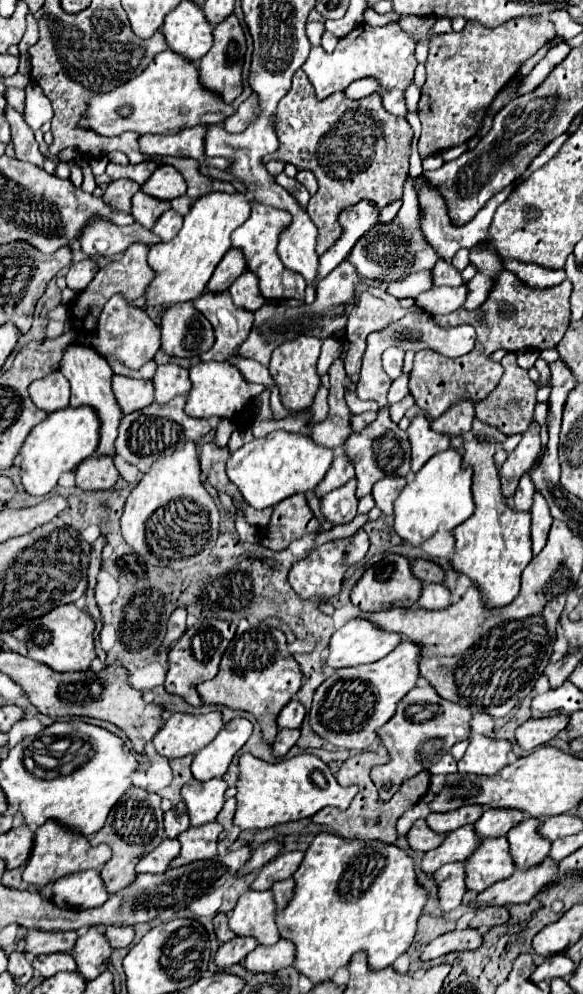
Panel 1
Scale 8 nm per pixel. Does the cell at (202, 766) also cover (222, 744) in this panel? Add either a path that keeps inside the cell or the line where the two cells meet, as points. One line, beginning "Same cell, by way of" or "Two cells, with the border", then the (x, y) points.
Same cell, by way of (215, 758)

